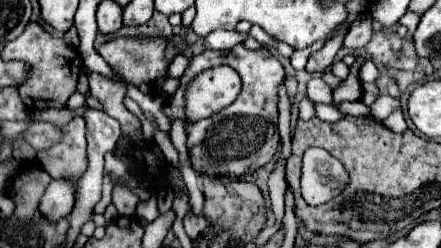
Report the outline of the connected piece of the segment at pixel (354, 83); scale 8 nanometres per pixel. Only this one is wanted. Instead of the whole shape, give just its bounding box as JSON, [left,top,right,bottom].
[333,56,365,102]

